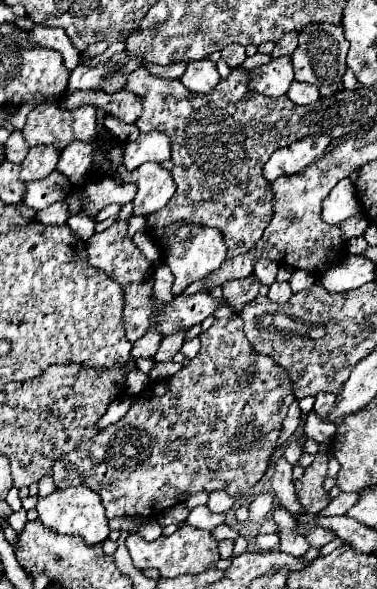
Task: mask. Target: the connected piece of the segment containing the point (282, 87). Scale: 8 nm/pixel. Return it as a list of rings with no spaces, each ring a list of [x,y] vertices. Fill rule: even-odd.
[[[289,57],[271,59],[267,65],[261,65],[249,73],[249,87],[267,97],[285,95],[291,81],[293,81],[293,67]]]

